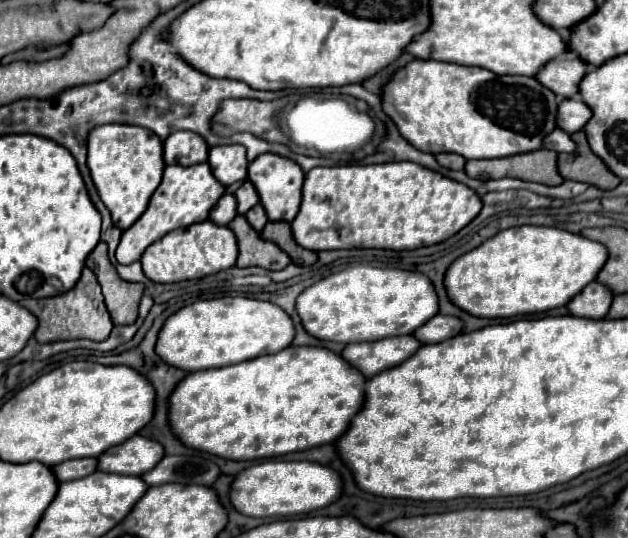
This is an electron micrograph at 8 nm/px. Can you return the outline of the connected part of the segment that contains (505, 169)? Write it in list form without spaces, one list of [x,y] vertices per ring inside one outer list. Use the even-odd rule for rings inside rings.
[[[540,149],[532,153],[512,155],[504,159],[484,159],[484,161],[468,161],[466,173],[474,179],[500,179],[500,177],[516,177],[522,181],[534,181],[544,185],[562,183],[562,175],[558,175],[558,153],[550,149]]]

